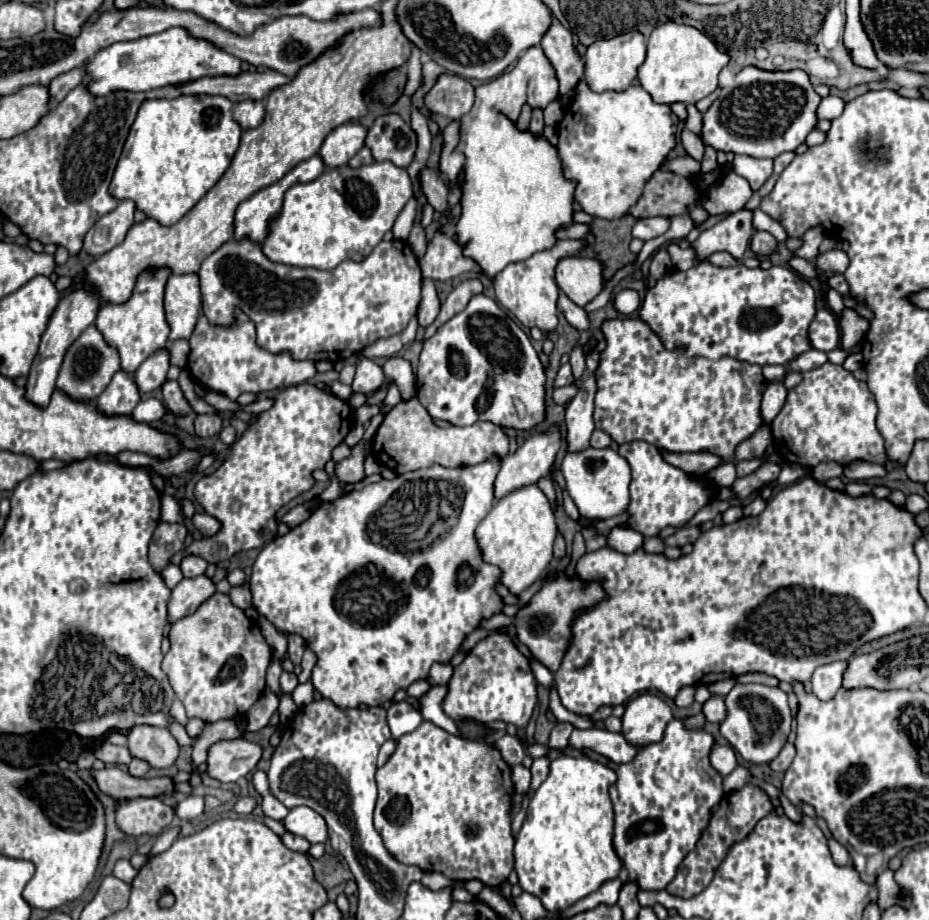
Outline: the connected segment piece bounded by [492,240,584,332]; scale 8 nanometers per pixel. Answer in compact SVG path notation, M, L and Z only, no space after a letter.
M558 240L550 250L542 250L534 254L532 258L518 262L518 264L508 264L500 274L492 278L496 298L498 302L508 308L524 326L534 328L538 326L544 332L552 332L558 326L558 308L556 308L556 298L558 298L558 286L554 280L554 268L558 260L566 256L576 256L582 248L582 240Z

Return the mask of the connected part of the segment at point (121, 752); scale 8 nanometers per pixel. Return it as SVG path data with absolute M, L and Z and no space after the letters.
M104 742L94 754L106 764L130 764L132 762L132 754L128 746L114 746L114 744Z

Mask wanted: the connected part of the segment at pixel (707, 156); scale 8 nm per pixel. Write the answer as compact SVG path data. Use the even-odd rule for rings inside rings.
M706 146L704 150L704 160L702 160L702 170L704 172L710 172L714 170L718 164L716 164L716 150L712 146Z

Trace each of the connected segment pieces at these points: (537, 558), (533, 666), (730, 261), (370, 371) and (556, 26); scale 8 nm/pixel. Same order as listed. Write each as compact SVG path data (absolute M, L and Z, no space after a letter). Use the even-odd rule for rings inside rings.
M536 484L522 486L518 490L512 490L504 498L496 500L496 504L476 530L476 538L482 548L484 560L488 564L502 568L500 582L512 594L520 594L546 572L546 566L552 560L552 546L556 534L558 526L554 520L552 506Z
M530 658L530 670L532 670L534 678L536 678L544 688L550 688L550 686L552 686L554 676L552 676L552 672L550 672L542 662L538 662L538 660Z
M716 252L716 254L712 254L712 256L708 258L708 262L710 262L710 264L714 264L714 266L720 266L720 268L736 266L736 264L738 264L738 260L736 260L736 258L732 258L728 252Z
M364 358L364 360L360 360L358 366L356 366L356 376L354 376L354 382L352 382L352 390L354 390L354 392L362 392L362 394L370 394L370 392L374 392L384 380L386 380L386 378L384 378L382 368L380 368L376 362Z
M552 16L552 24L540 42L546 58L556 68L560 80L560 94L564 96L582 80L584 62L572 44L572 32L562 26L562 22Z

